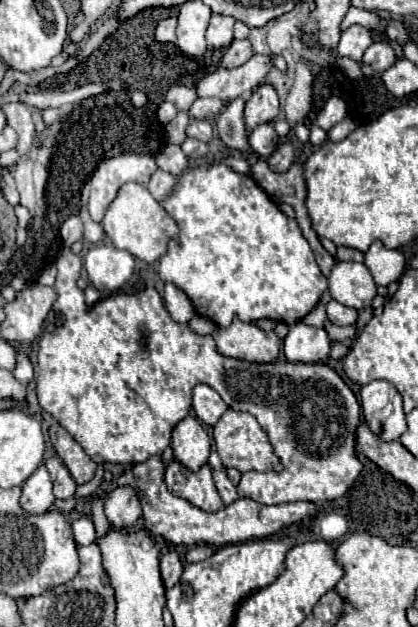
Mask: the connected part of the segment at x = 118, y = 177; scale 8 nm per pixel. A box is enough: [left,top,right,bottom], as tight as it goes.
[88,152,158,222]

